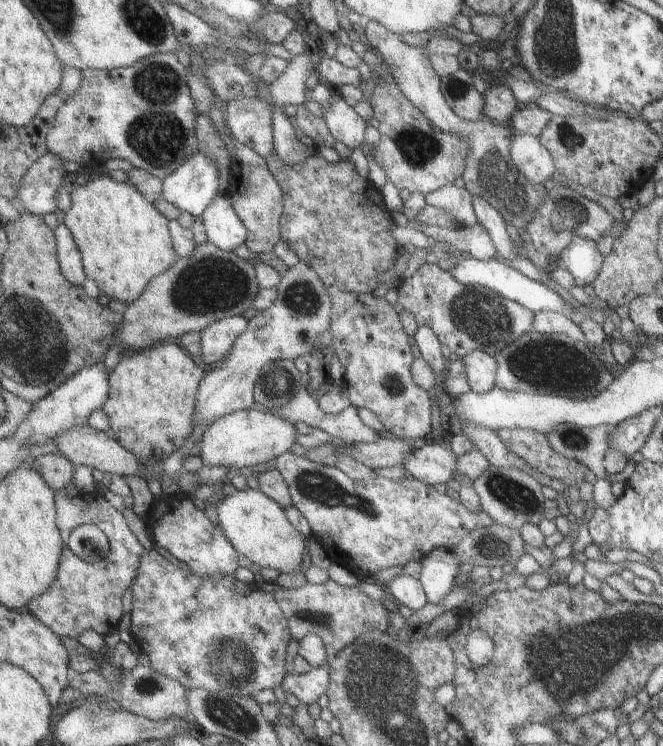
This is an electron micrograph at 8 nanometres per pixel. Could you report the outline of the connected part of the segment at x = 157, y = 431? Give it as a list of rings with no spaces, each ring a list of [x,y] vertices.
[[[167,343],[154,346],[154,348],[147,348],[143,351],[136,352],[126,352],[119,362],[118,366],[110,373],[111,380],[111,391],[108,402],[103,406],[103,409],[108,413],[108,416],[111,420],[112,430],[115,432],[115,437],[126,447],[129,448],[132,452],[135,452],[143,463],[146,463],[147,460],[153,461],[163,461],[165,458],[172,456],[176,451],[179,451],[194,434],[195,426],[195,416],[197,414],[197,404],[199,403],[199,390],[201,389],[201,384],[206,379],[208,373],[204,370],[204,366],[201,362],[193,357],[190,352],[187,352],[186,349],[179,345],[178,343]]]

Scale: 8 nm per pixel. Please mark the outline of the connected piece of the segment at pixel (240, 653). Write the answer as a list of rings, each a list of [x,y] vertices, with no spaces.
[[[155,549],[147,550],[146,555],[143,556],[139,576],[132,587],[133,609],[131,618],[133,618],[134,623],[134,634],[136,634],[138,642],[140,642],[139,645],[142,652],[149,656],[152,666],[158,672],[179,680],[188,689],[204,687],[212,692],[221,692],[228,695],[234,693],[249,696],[250,698],[258,694],[262,688],[274,689],[276,684],[283,682],[284,676],[286,676],[284,654],[286,654],[286,646],[290,642],[290,630],[288,630],[288,619],[286,619],[280,607],[278,607],[278,603],[276,603],[272,593],[262,591],[262,589],[255,587],[254,584],[244,583],[236,579],[235,576],[212,575],[205,577],[195,573],[192,569],[180,568],[170,558],[166,558],[162,552],[158,552]]]

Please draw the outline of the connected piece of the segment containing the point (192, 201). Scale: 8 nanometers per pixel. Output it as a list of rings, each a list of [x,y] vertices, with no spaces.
[[[200,150],[165,180],[162,198],[200,217],[219,196],[220,185],[218,165]]]

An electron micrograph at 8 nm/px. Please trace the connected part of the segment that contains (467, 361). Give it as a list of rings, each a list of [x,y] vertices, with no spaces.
[[[472,351],[461,357],[465,375],[472,391],[485,393],[496,388],[498,363],[485,352]]]

